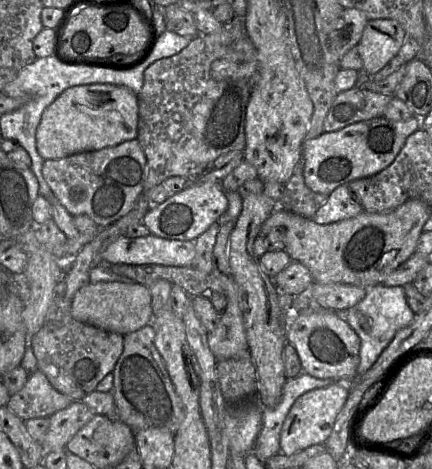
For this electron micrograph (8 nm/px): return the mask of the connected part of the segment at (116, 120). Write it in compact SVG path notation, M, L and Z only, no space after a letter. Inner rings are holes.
M87 84L67 88L43 112L36 131L36 145L44 160L100 150L136 139L138 95L114 84Z

